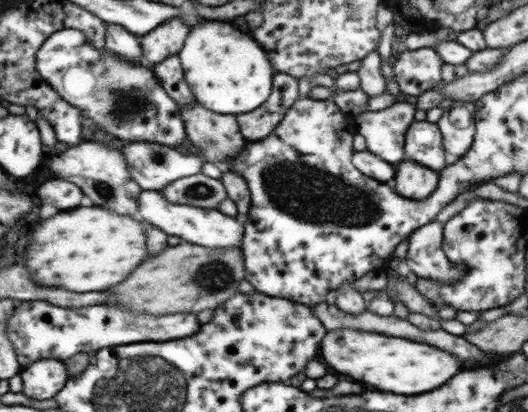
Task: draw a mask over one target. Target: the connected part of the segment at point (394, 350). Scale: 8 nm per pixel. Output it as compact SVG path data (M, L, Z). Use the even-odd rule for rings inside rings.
M336 329L336 331L327 331L328 337L324 337L324 353L322 359L324 363L342 373L348 375L352 379L360 379L360 383L364 385L372 385L378 391L388 391L388 393L398 393L398 395L416 395L416 393L424 393L430 389L440 387L444 381L448 381L454 373L458 373L458 369L462 369L460 361L436 347L430 345L422 345L422 343L414 343L408 339L400 339L400 337L386 337L380 333L368 333L368 331L356 331L356 329Z

